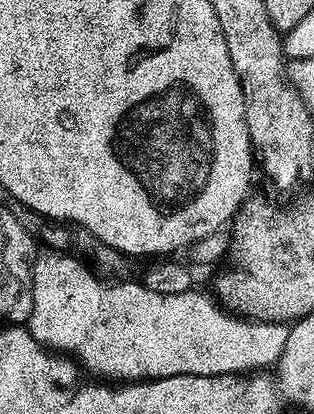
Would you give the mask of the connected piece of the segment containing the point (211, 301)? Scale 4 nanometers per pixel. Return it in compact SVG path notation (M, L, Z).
M43 249L35 256L33 265L33 313L25 324L37 342L56 353L62 353L75 360L88 376L98 377L103 381L142 381L145 379L164 379L178 375L238 375L240 373L259 373L264 369L274 368L276 361L285 349L285 341L289 330L286 323L273 323L254 317L240 317L224 309L210 294L202 295L199 289L185 293L153 293L153 289L144 287L142 282L108 283L98 279L93 272L79 259L72 255L62 255L60 251Z

